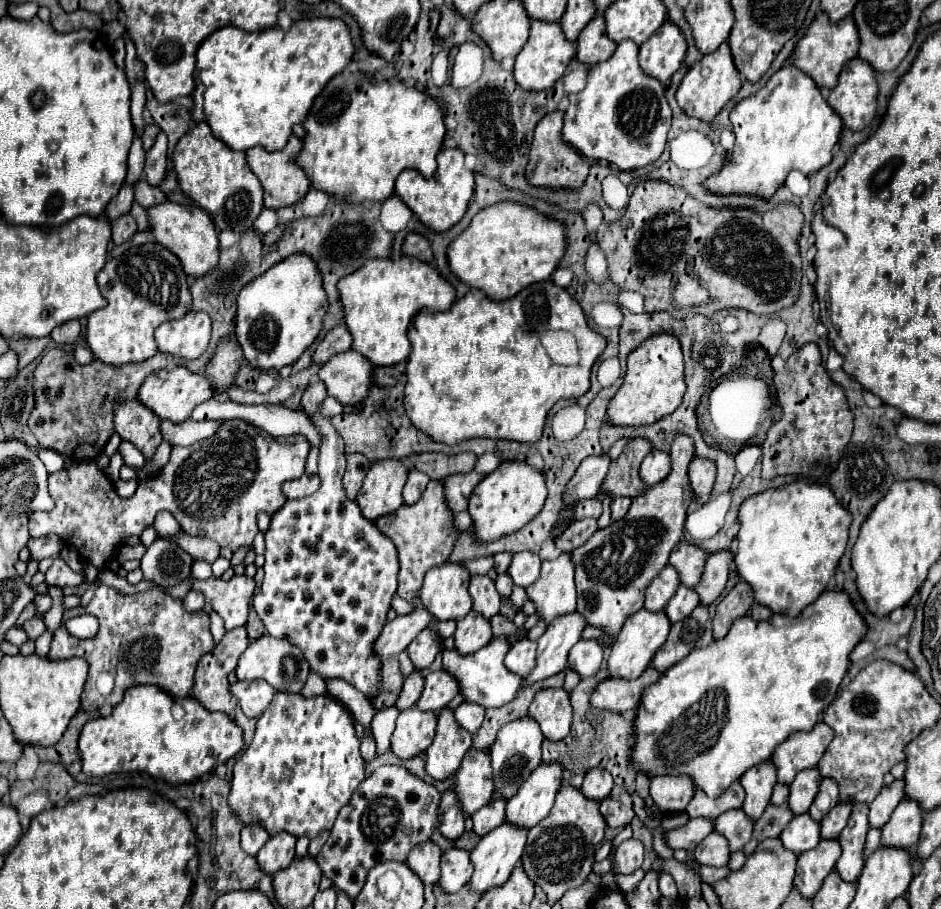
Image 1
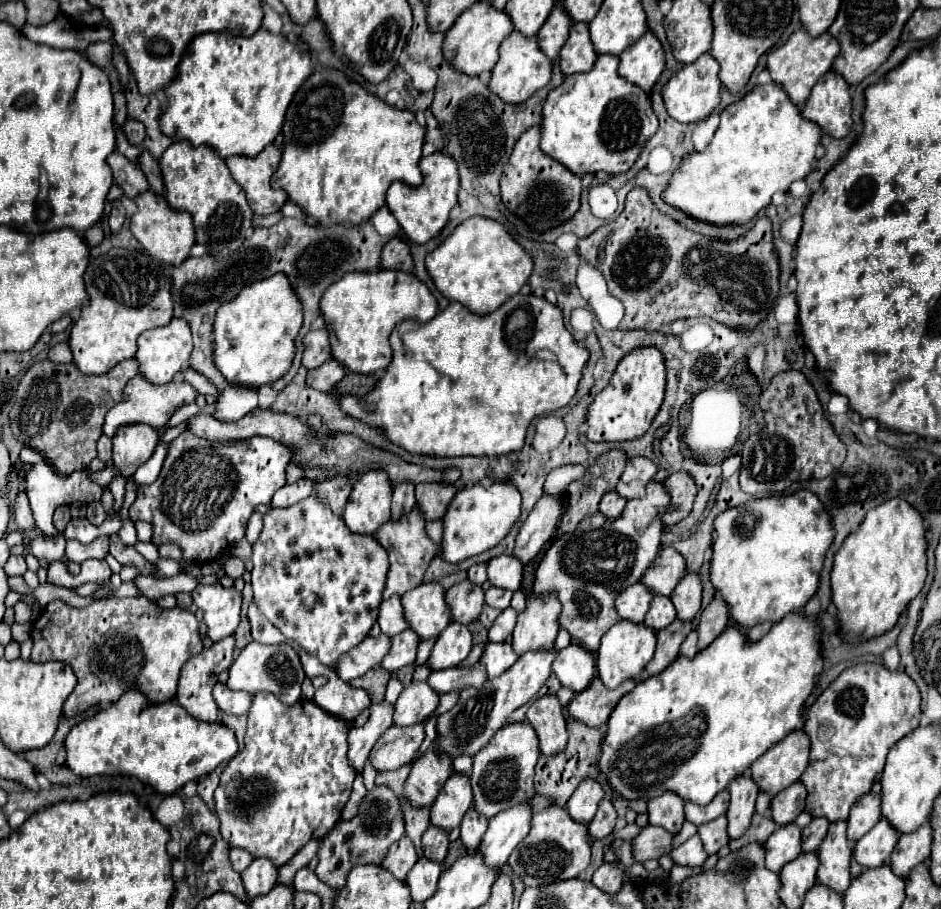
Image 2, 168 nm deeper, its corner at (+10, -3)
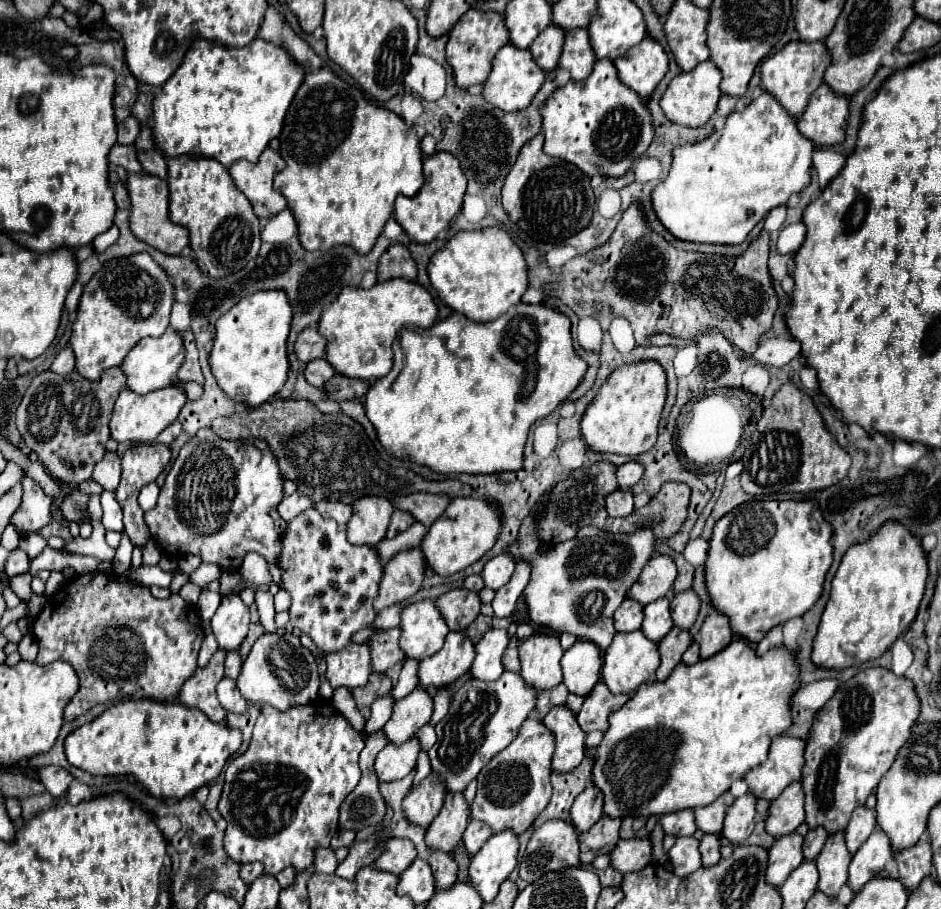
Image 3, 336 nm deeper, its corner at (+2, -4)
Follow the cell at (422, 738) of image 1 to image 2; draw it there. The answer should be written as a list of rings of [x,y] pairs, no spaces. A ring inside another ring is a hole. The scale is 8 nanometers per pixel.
[[[424,725],[390,727],[370,751],[370,763],[376,771],[396,771],[414,761],[418,747],[424,741]]]

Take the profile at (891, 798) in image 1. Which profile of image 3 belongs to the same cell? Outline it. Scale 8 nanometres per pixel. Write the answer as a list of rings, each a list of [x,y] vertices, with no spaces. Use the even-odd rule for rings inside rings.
[[[858,806],[850,818],[850,824],[846,828],[846,846],[854,854],[866,840],[868,836],[876,830],[876,812],[874,808]]]

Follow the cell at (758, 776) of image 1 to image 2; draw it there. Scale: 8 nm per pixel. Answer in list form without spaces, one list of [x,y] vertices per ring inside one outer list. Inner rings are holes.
[[[736,777],[730,783],[728,791],[730,791],[730,807],[728,807],[728,813],[726,813],[728,837],[738,839],[750,827],[758,787],[752,781],[752,777]]]

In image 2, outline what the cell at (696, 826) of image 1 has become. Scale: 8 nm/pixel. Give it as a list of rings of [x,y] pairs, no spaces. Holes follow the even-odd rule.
[[[646,825],[634,839],[632,839],[632,857],[638,863],[648,859],[660,859],[662,855],[672,851],[672,833],[662,827]]]

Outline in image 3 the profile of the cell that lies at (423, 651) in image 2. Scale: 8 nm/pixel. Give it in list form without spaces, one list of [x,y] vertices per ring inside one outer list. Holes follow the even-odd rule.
[[[410,658],[404,660],[404,668],[400,672],[400,680],[394,686],[394,690],[390,692],[396,700],[406,696],[406,694],[410,694],[418,686],[418,666],[420,666],[418,660],[410,660]]]

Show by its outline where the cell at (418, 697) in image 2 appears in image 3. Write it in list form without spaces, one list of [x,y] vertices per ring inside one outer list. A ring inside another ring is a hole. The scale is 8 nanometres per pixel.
[[[416,688],[402,700],[396,700],[390,720],[384,724],[384,732],[390,742],[402,744],[412,738],[432,716],[432,698],[424,688]]]

